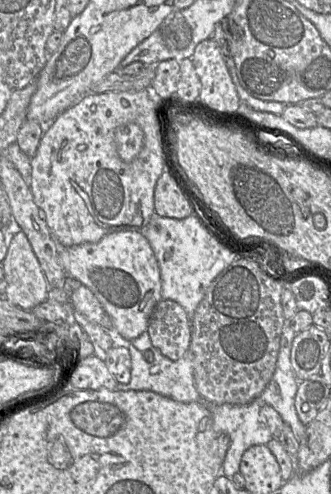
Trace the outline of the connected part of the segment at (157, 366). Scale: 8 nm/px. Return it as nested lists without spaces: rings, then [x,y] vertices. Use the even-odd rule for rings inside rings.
[[[107,328],[113,340],[114,347],[126,347],[131,357],[131,379],[128,384],[118,383],[117,391],[152,391],[171,398],[175,401],[189,403],[204,403],[205,400],[198,393],[193,376],[193,355],[188,350],[187,353],[179,360],[172,361],[165,357],[161,352],[152,345],[148,332],[142,333],[136,339],[128,341],[124,339],[114,328]],[[144,351],[151,351],[154,359],[148,362],[143,355]]]

